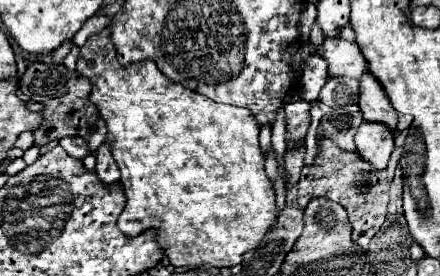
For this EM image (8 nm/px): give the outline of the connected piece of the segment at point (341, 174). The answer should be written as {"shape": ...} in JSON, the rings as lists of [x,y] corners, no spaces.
{"shape":[[[323,136],[317,140],[317,156],[311,166],[301,168],[301,180],[297,184],[297,202],[301,208],[309,204],[311,198],[325,196],[333,202],[339,202],[353,226],[353,240],[367,250],[375,232],[383,226],[387,216],[387,202],[389,202],[389,172],[387,170],[373,170],[373,164],[361,160],[357,152],[341,150],[331,138]]]}

